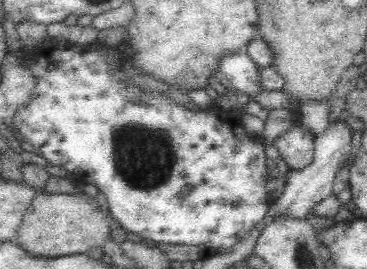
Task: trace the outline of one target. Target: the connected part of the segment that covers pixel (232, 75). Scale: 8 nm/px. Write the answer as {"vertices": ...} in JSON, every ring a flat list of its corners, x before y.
{"vertices":[[246,48,220,61,222,80,237,92,248,96,267,91,261,84,261,67,248,55]]}

